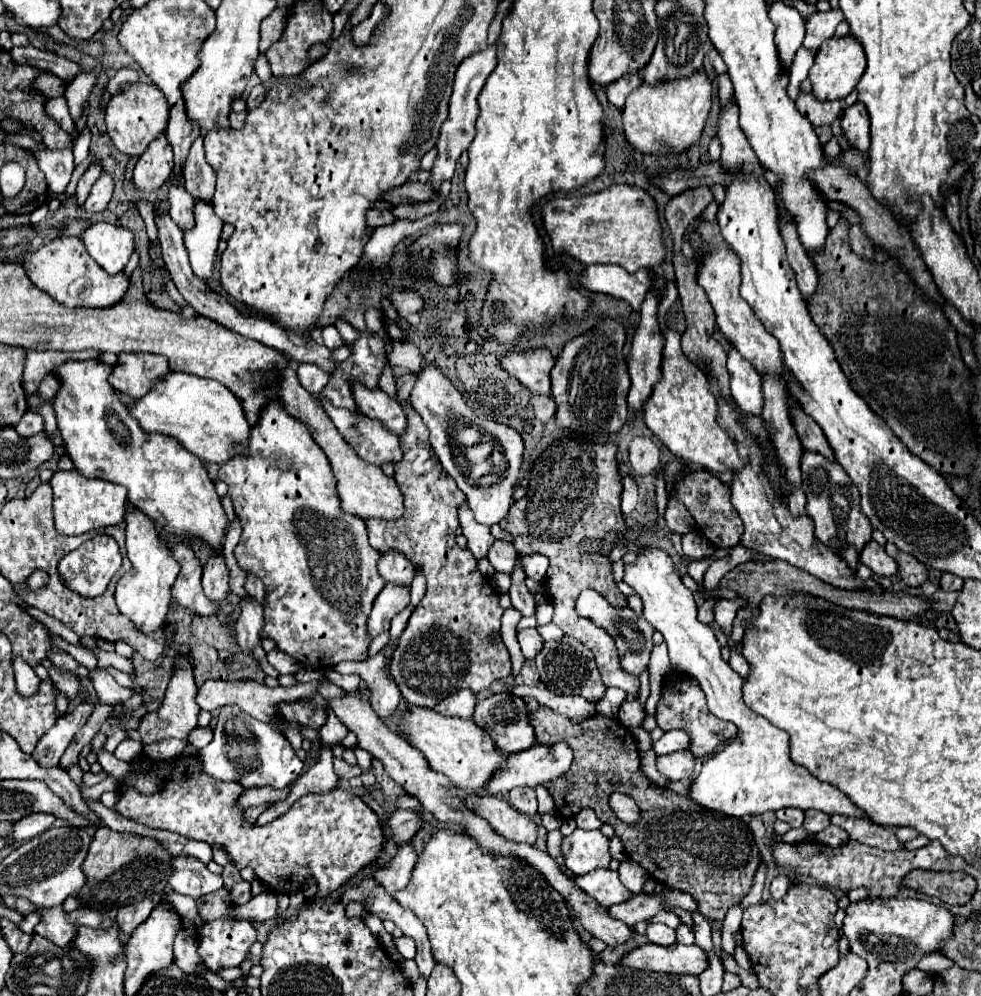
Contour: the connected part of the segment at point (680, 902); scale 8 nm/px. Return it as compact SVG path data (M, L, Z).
M656 884L656 892L652 896L636 894L630 902L610 906L608 914L628 926L634 926L642 920L652 918L652 914L662 912L666 906L678 906L688 912L698 910L698 906L696 906L694 898L690 898L690 894L682 894L680 890L670 890L662 884Z

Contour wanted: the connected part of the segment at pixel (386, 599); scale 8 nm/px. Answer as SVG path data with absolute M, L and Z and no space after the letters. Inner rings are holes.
M388 582L382 592L378 594L372 614L368 618L368 634L376 638L378 634L386 632L390 628L390 620L402 612L410 602L410 588Z

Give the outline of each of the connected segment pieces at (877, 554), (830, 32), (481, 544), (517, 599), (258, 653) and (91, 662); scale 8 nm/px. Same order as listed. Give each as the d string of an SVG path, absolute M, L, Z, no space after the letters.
M870 540L862 552L860 552L860 562L866 564L874 574L878 576L892 576L898 572L898 564L894 562L894 558L890 558L884 550L884 546L880 546L876 540Z
M838 8L836 10L828 10L828 12L812 14L808 24L806 24L804 46L808 50L818 50L824 40L834 36L834 30L842 20L844 20L844 16L842 16L842 12Z
M462 504L458 508L458 520L460 520L460 526L464 530L464 536L468 538L468 550L474 554L476 560L484 558L486 550L494 542L494 536L490 534L490 526L478 524L476 518L474 518L474 514L470 512L468 504Z
M520 556L516 560L516 568L514 568L514 574L512 576L512 586L508 590L510 598L512 598L512 606L516 606L524 616L530 616L536 608L536 602L534 602L534 596L530 594L530 590L526 588L524 580L526 580L526 574L524 574L524 568L520 564Z
M257 645L254 648L253 657L258 660L265 674L273 678L277 678L279 676L279 672L268 663L266 652L264 651L261 645Z
M51 636L52 643L62 651L69 653L79 664L92 671L97 668L97 658L90 650L76 647L73 644L64 641L61 637Z

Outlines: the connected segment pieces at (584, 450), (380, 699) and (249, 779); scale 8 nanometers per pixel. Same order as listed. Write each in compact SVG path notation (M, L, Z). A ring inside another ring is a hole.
M570 432L540 454L530 470L530 478L534 478L534 488L532 480L528 480L528 494L510 506L508 516L500 526L514 536L518 554L544 554L550 560L548 600L554 606L552 622L562 628L564 634L578 638L594 652L606 686L616 686L638 696L640 680L620 666L612 636L590 620L578 618L574 610L578 594L586 588L600 592L612 606L626 606L626 596L614 584L612 562L608 558L610 548L616 546L616 536L620 536L618 532L624 532L626 528L620 512L622 478L616 462L616 444L594 444L592 438Z
M388 642L376 656L364 662L340 662L334 666L336 672L358 674L366 682L368 692L370 692L370 704L374 706L374 712L382 720L394 714L402 698L398 684L388 674L388 664L390 664L394 650L396 650L396 642Z
M226 704L218 710L218 722L214 730L214 740L202 748L200 762L206 774L216 780L236 780L244 788L270 784L274 788L286 788L292 780L298 778L304 764L296 756L294 748L286 738L272 730L270 724L254 720L246 712L242 712L236 704Z

